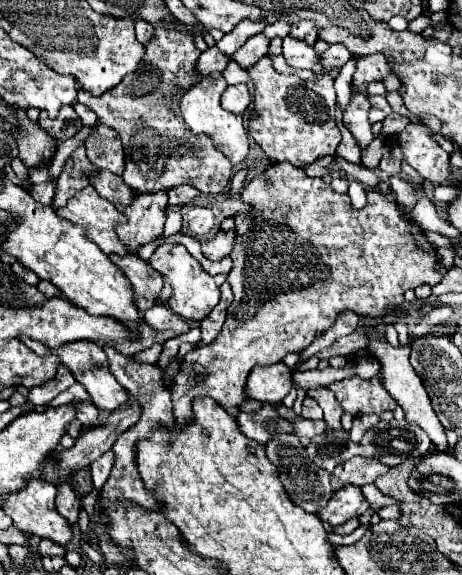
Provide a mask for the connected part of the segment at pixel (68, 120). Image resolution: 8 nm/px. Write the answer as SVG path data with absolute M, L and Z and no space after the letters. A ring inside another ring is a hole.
M63 107L53 121L47 117L45 111L41 111L41 115L39 115L39 125L45 131L49 131L51 137L55 137L59 141L65 141L77 133L77 121L79 119L71 107Z

